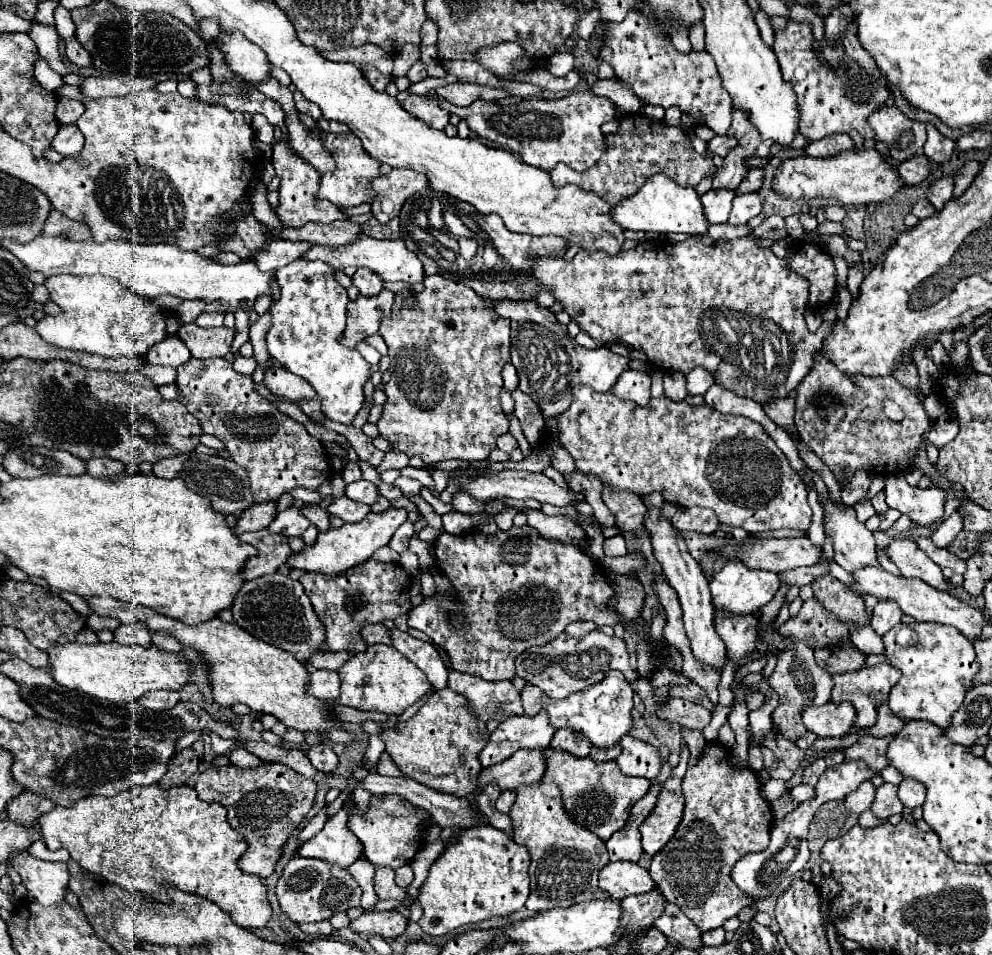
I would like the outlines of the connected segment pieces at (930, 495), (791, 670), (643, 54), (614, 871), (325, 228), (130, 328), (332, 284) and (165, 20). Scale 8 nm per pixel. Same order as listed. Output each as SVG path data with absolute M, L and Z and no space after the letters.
M890 475L883 491L888 507L910 517L916 525L932 525L944 515L946 493L936 485L920 489L908 485L904 475Z
M768 625L764 631L760 631L760 637L778 651L778 655L776 655L778 665L770 677L770 685L780 695L780 705L772 713L772 719L774 719L774 723L778 723L778 727L786 739L796 741L806 731L806 727L802 723L802 707L808 707L808 703L828 703L830 701L830 691L834 687L832 675L828 671L824 671L822 667L818 667L810 645L798 643L798 639L780 635L772 625Z
M628 11L626 19L620 23L606 23L606 43L600 51L600 57L612 65L616 77L632 87L632 91L644 101L652 105L660 105L664 109L676 105L682 113L694 115L696 123L710 127L716 135L726 135L730 129L732 121L732 99L724 87L720 85L720 75L718 69L714 67L714 59L706 51L690 51L690 53L680 53L674 49L670 37L662 33L662 25L652 17L644 15L642 11Z
M618 861L608 863L600 871L598 887L608 893L610 899L624 899L628 895L640 895L644 891L650 891L654 887L654 881L650 879L648 871L638 863Z
M338 221L330 225L322 223L306 223L300 229L284 227L282 231L272 231L268 229L272 237L278 239L288 239L288 241L308 241L312 245L344 245L344 243L354 243L358 235L362 235L362 227L350 221Z
M58 275L46 279L44 285L50 291L50 299L62 307L60 315L46 315L36 325L46 343L102 357L144 357L152 345L166 337L166 323L160 323L160 317L166 319L166 315L160 315L156 305L130 293L110 277Z
M298 259L276 271L282 295L272 303L272 325L266 333L270 355L290 373L306 379L320 397L322 413L338 423L350 425L364 401L364 383L370 365L360 353L346 349L340 337L346 327L346 289L332 277L332 267L320 261Z
M94 1L88 7L74 9L72 21L76 25L76 39L92 55L92 63L98 71L110 75L190 75L198 67L208 67L208 45L182 25L182 21L172 19L162 13L130 13L118 9L108 1Z

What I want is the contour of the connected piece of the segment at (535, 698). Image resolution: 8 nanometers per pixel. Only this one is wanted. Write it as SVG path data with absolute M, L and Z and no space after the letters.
M610 671L610 675L602 679L602 683L596 683L594 687L572 693L566 699L548 699L548 695L542 693L538 687L526 685L522 691L522 705L526 715L536 715L540 709L548 709L550 723L556 729L562 729L562 727L574 729L576 733L586 735L592 741L592 745L598 745L598 747L616 745L618 739L622 739L622 735L626 735L634 727L632 687L624 675L618 675L618 671Z

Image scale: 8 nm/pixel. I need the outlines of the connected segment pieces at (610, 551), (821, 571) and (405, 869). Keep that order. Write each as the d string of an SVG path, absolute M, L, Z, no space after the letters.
M614 535L614 537L610 537L610 541L604 541L604 555L608 555L608 557L626 555L624 537L622 535Z
M828 545L828 547L824 547L824 559L822 559L820 563L816 563L816 565L812 565L812 567L799 567L786 571L786 573L780 575L780 581L782 581L782 583L788 583L790 587L792 587L792 585L798 585L798 587L808 585L808 583L812 583L814 579L818 579L818 575L826 575L826 573L828 573L828 565L830 565L832 557L834 557L834 549Z
M402 865L402 867L396 871L396 883L398 883L400 887L406 889L406 887L412 883L412 879L414 879L414 873L412 873L410 865Z

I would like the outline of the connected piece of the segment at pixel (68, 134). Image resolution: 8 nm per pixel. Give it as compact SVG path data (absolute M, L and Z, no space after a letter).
M60 125L58 133L56 133L54 141L52 141L52 147L58 153L62 153L64 157L76 155L84 147L84 135L76 125Z

